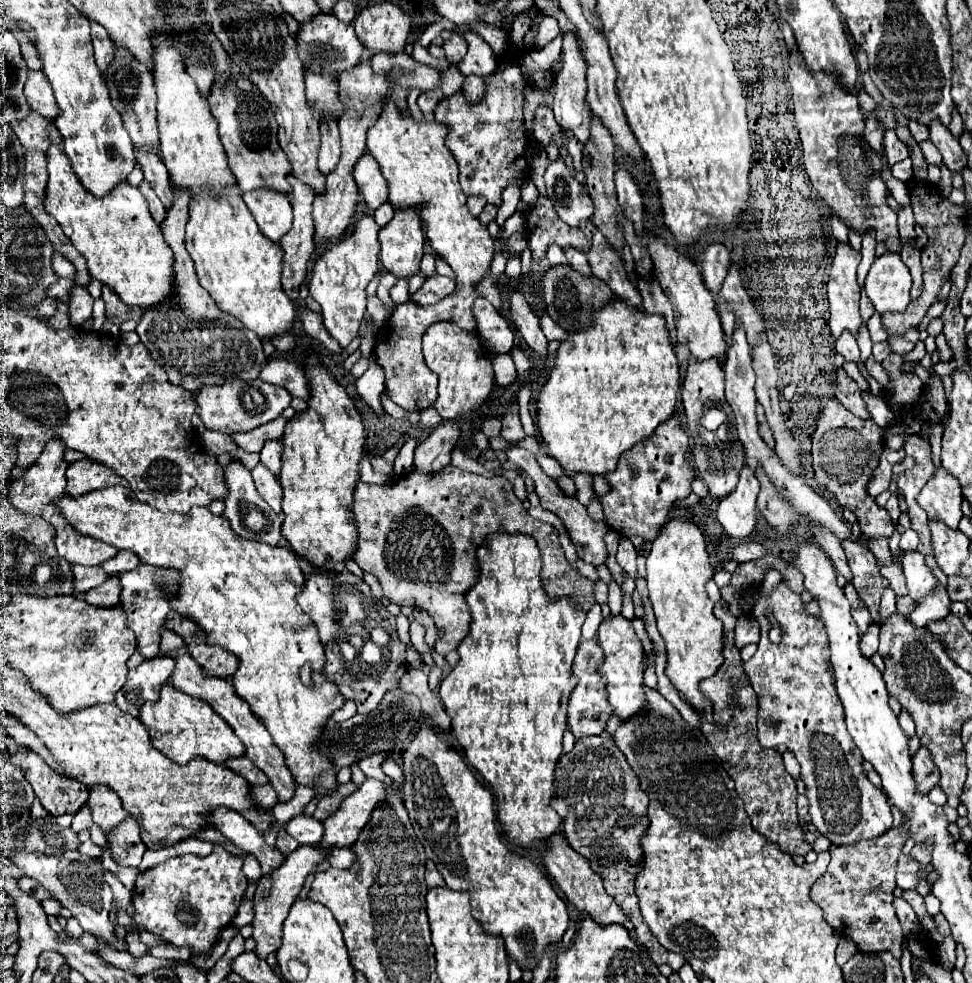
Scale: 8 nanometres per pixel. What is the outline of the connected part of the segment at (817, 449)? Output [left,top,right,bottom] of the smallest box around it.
[813,397,893,539]

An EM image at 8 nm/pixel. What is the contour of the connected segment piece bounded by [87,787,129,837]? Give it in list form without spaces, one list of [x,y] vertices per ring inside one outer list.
[[[95,787],[89,791],[89,801],[87,805],[93,811],[93,821],[95,825],[103,831],[105,837],[109,837],[109,833],[119,827],[125,817],[129,815],[123,807],[119,797],[115,797],[115,793],[111,793],[111,789],[105,787]]]

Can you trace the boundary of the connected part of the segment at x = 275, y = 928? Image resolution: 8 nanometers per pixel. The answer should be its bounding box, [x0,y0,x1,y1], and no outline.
[253,845,323,959]

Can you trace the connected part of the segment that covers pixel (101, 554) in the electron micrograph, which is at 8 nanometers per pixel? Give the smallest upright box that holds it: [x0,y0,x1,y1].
[49,513,117,565]

